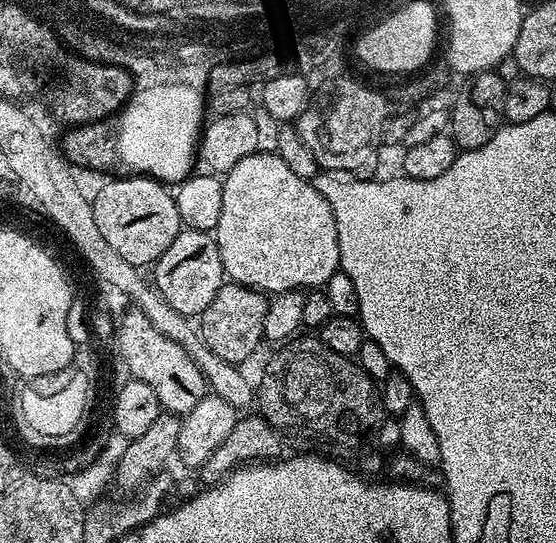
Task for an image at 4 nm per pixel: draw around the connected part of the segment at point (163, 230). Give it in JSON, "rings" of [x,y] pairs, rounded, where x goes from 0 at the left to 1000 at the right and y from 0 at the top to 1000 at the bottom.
{"rings":[[[207,324],[171,365],[162,366],[169,429],[178,446],[196,449],[218,479],[232,479],[245,494],[277,484],[288,464],[322,433],[326,411],[309,352],[295,337],[263,324]]]}

